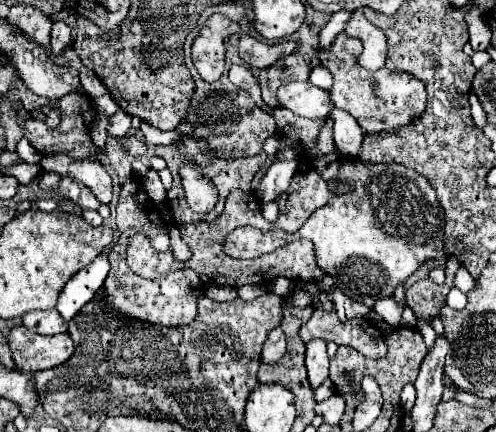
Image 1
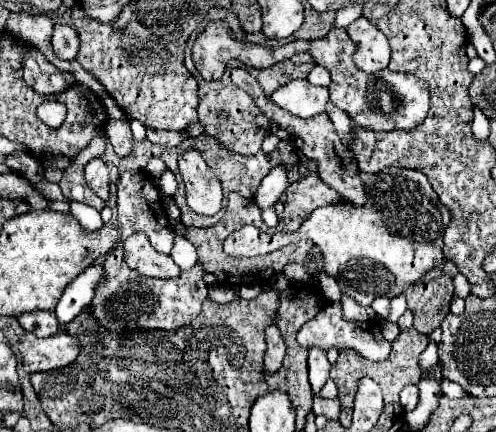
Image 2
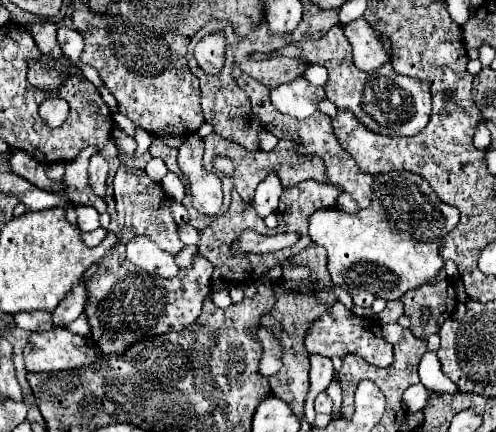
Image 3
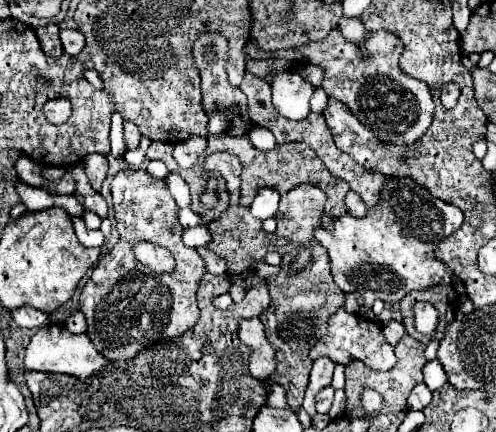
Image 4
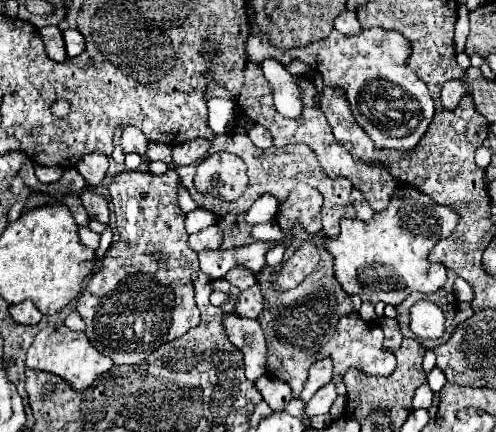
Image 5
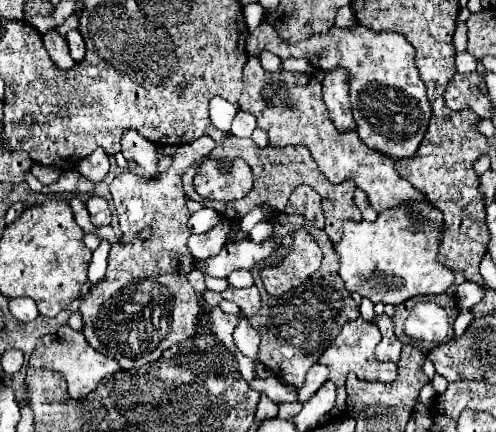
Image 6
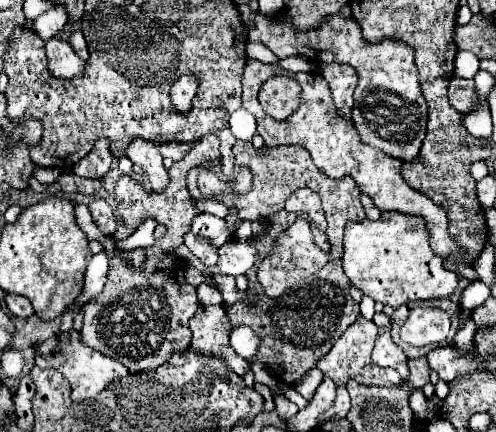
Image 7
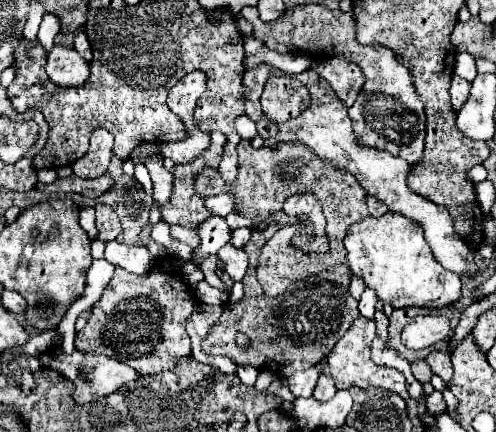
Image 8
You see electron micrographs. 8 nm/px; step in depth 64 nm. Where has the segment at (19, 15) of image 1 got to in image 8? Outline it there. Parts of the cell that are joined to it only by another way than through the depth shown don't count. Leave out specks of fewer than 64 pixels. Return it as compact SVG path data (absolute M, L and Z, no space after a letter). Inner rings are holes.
M54 46L48 54L46 72L56 86L78 88L88 80L90 64L74 48Z

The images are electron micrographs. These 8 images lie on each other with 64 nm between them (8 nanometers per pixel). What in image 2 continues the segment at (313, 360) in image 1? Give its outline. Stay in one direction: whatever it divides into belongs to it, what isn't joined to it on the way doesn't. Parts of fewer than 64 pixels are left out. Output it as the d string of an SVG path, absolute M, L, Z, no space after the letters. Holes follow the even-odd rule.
M312 348L312 350L310 350L308 368L310 368L312 392L318 394L320 388L322 388L322 386L326 384L326 380L330 378L330 362L328 362L324 350L320 350L320 348Z

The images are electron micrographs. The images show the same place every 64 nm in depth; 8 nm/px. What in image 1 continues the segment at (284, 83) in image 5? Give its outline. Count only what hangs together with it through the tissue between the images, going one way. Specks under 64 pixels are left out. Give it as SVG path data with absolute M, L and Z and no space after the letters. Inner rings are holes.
M288 82L276 92L280 106L306 118L326 117L330 108L328 92L310 82Z

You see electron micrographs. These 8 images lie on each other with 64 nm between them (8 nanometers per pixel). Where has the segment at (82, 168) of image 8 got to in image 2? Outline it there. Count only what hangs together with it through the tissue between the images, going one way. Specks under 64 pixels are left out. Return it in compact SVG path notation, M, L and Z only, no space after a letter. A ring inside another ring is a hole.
M94 158L86 164L86 170L84 170L84 176L86 176L86 182L90 186L90 190L102 198L102 200L108 200L108 166L104 164L102 158Z

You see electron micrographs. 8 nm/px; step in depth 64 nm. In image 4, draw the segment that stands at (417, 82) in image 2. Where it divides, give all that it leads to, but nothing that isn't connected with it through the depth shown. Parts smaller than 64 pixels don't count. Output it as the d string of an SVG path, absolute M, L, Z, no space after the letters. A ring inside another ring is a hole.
M334 28L320 42L280 52L260 52L260 48L256 48L256 42L250 42L252 60L284 58L288 62L298 60L302 64L320 66L324 70L322 88L326 90L326 94L344 102L350 108L350 112L366 128L370 128L376 134L376 138L380 138L386 144L414 144L414 140L418 140L428 130L434 114L434 102L428 86L402 72L402 52L402 40L398 40L398 36L388 30L368 32L362 46L356 46L350 40L346 40L338 28Z

